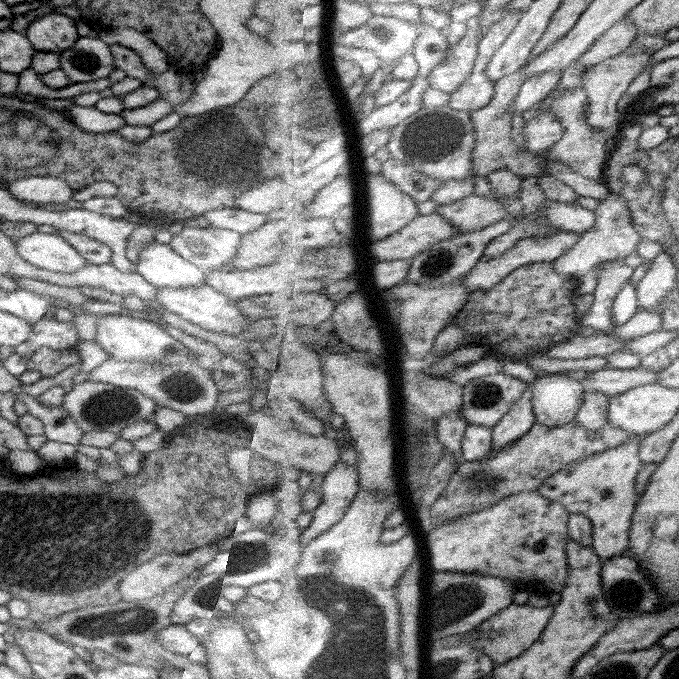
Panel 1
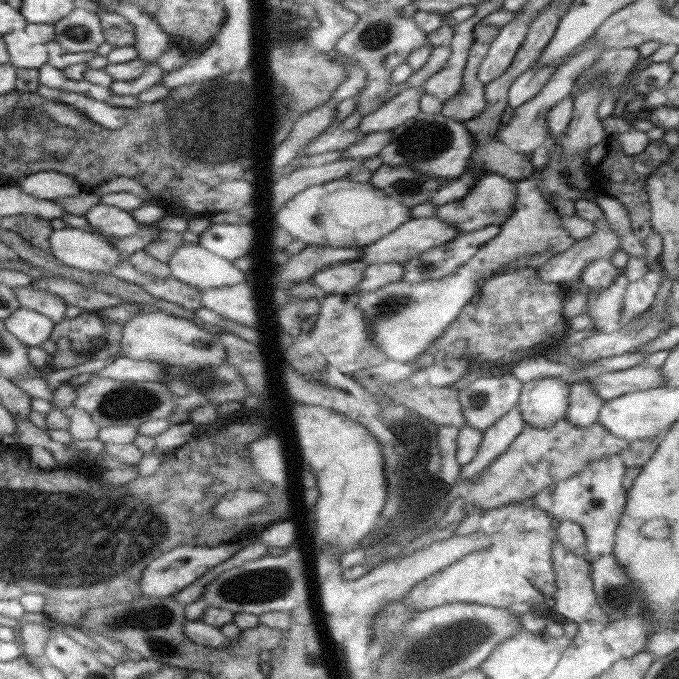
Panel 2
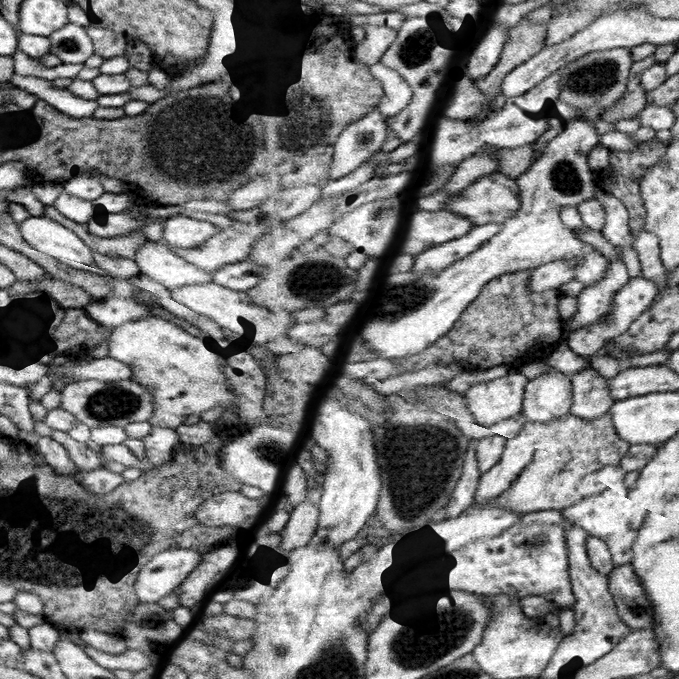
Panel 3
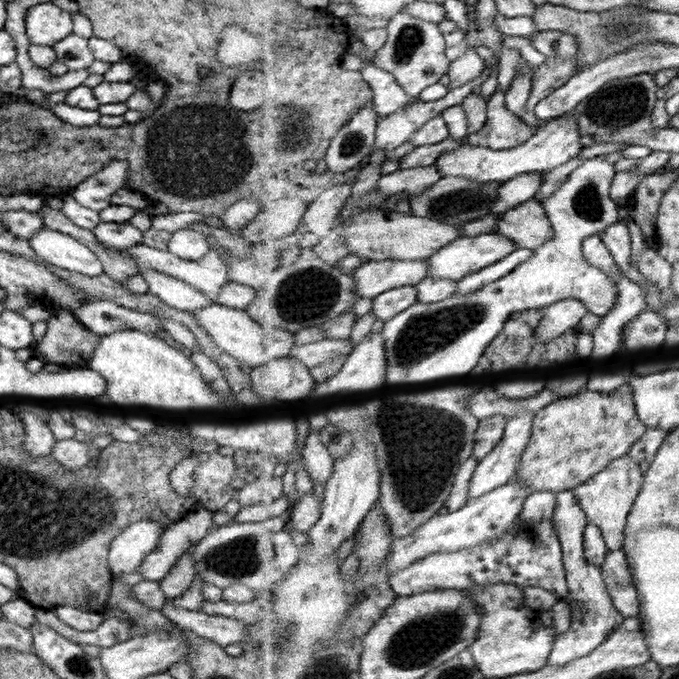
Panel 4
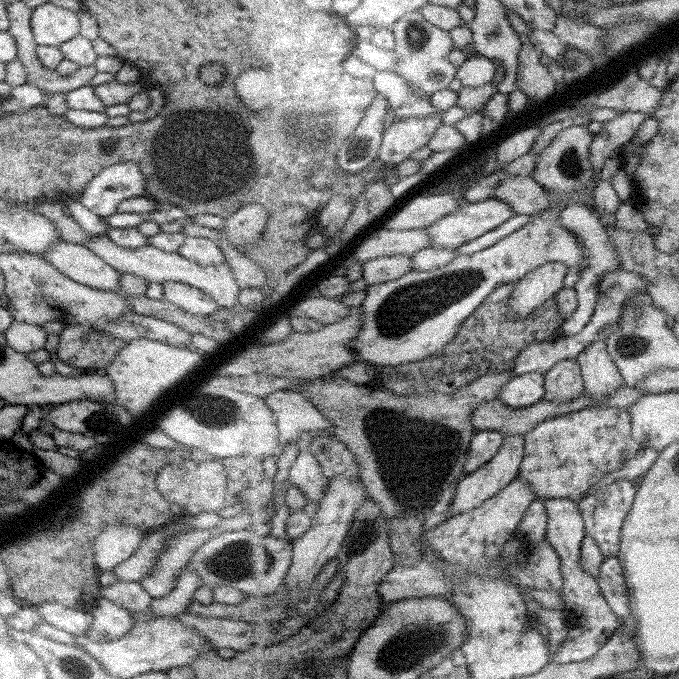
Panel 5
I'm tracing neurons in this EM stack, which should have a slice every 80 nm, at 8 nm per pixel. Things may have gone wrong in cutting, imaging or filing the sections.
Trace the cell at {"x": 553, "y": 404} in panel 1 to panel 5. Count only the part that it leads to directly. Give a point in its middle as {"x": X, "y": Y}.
{"x": 565, "y": 381}

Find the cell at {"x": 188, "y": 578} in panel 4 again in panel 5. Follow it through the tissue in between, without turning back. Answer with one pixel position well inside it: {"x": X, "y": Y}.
{"x": 177, "y": 550}

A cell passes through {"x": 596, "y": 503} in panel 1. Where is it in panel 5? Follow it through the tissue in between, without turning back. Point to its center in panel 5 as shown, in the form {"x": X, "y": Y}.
{"x": 604, "y": 512}

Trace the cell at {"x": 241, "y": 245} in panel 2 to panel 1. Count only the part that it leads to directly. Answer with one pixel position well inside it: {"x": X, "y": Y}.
{"x": 210, "y": 248}

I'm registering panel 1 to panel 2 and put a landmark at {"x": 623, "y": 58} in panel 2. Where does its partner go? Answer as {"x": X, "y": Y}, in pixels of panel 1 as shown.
{"x": 642, "y": 52}

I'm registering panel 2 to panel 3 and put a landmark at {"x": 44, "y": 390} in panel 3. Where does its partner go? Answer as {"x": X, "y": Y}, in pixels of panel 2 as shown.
{"x": 52, "y": 392}

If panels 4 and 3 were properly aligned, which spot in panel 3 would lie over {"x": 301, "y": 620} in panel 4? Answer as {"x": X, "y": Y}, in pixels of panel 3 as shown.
{"x": 300, "y": 630}

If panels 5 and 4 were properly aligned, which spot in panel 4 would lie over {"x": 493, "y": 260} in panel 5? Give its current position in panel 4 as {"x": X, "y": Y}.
{"x": 505, "y": 292}

